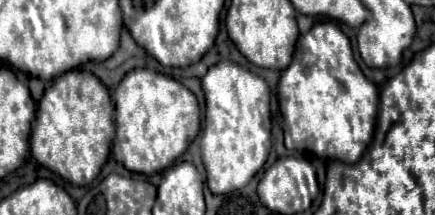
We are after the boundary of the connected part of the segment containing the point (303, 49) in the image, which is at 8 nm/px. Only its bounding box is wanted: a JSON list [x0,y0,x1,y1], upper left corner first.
[278,21,378,163]

